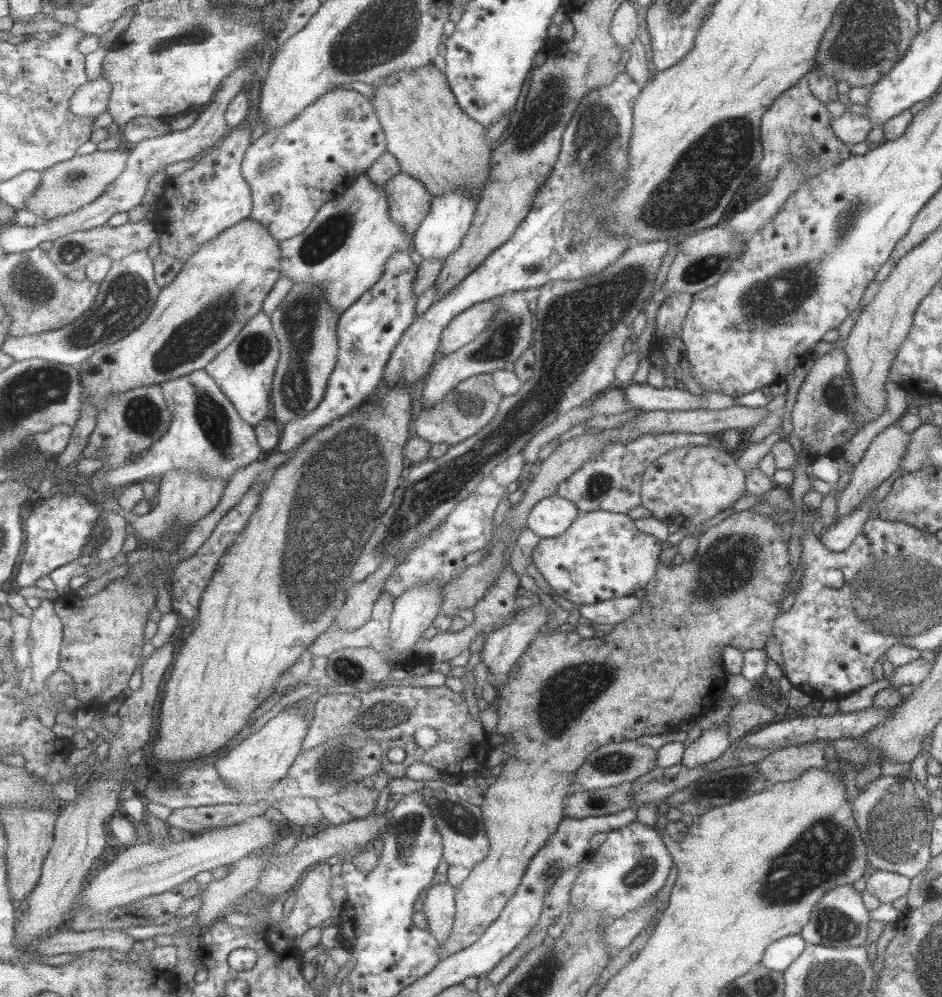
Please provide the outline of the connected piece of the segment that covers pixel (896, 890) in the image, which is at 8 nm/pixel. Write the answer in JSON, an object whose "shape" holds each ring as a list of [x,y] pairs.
{"shape":[[[880,869],[866,880],[865,890],[881,903],[892,903],[901,896],[908,895],[910,880],[910,877]]]}

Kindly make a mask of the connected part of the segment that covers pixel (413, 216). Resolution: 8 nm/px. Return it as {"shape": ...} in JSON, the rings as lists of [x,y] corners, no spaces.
{"shape":[[[404,171],[385,186],[391,200],[392,219],[415,236],[431,214],[436,197],[424,181]]]}

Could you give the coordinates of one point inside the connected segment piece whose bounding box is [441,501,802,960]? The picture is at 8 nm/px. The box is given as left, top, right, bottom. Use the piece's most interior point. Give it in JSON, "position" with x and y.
{"position":[658,668]}

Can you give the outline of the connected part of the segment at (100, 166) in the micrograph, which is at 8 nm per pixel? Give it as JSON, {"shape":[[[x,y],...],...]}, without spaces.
{"shape":[[[116,148],[110,150],[96,150],[88,155],[78,155],[57,164],[43,173],[44,182],[36,190],[36,194],[28,200],[26,208],[34,212],[39,221],[48,221],[64,216],[81,208],[93,204],[103,194],[109,191],[109,187],[124,174],[131,159],[131,149]]]}

